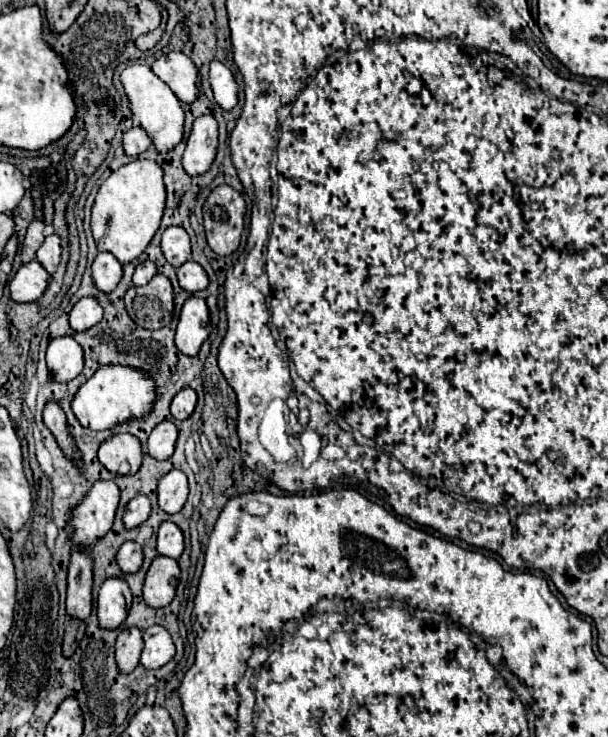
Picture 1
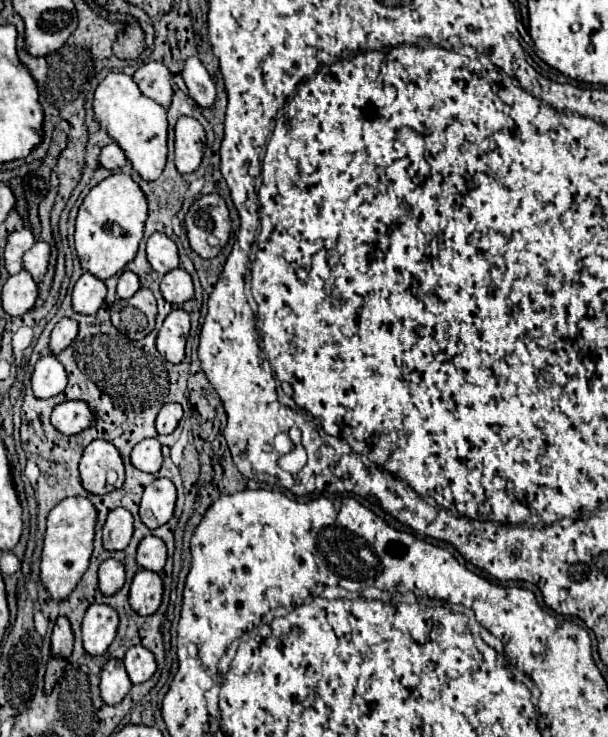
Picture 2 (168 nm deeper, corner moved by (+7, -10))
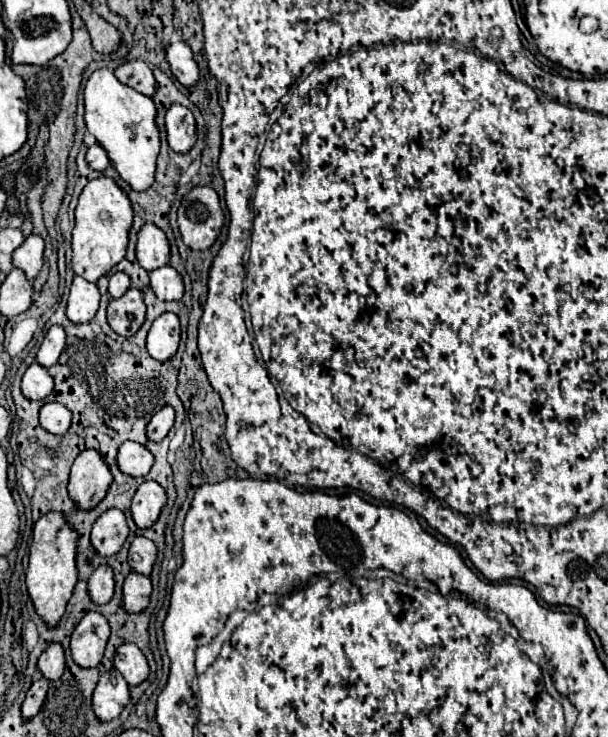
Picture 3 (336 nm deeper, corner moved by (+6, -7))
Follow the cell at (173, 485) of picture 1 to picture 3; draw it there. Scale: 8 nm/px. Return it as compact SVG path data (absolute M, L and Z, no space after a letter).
M157 481L141 483L131 501L131 513L137 527L139 529L151 527L159 519L165 503L167 503L167 493Z

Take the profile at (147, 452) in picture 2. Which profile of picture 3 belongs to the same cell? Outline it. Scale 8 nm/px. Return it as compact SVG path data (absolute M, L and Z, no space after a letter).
M125 441L119 447L117 463L119 463L119 469L123 473L133 475L133 477L143 477L151 471L151 467L155 463L155 457L145 445L135 443L135 441Z

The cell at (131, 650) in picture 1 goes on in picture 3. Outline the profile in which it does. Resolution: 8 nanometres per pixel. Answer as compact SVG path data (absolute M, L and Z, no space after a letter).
M117 669L105 671L93 693L95 715L103 721L115 719L129 703L129 685Z

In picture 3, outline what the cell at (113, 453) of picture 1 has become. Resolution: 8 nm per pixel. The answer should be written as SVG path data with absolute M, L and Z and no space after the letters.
M97 449L79 453L71 467L69 493L81 509L93 509L105 497L111 483L111 469Z

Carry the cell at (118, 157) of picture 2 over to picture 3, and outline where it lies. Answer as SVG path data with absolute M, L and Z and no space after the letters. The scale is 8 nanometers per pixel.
M93 145L93 147L87 149L87 163L95 171L103 171L111 165L111 161L107 157L107 151L101 145Z

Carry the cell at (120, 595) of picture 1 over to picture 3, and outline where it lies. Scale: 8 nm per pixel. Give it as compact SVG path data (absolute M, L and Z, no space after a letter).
M89 611L71 635L71 653L77 665L97 667L109 639L109 623L99 611Z

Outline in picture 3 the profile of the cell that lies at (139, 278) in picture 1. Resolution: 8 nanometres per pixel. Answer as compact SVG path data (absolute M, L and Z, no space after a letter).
M113 273L109 279L109 293L113 297L123 297L125 291L131 287L131 279L125 273Z

